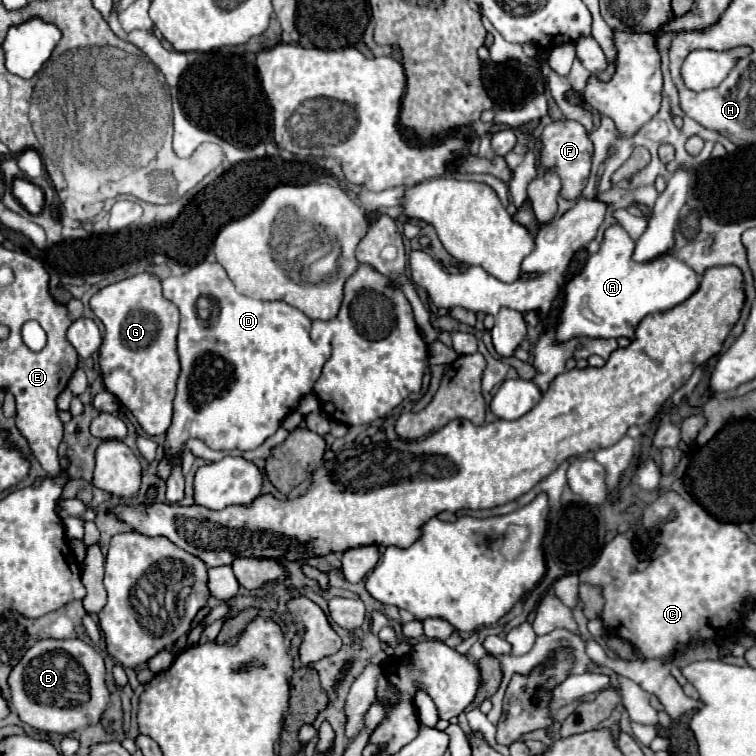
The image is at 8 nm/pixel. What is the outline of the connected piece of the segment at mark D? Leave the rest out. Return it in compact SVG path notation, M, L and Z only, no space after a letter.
M204 262L204 264L196 264L192 270L188 270L182 276L170 276L166 280L162 280L162 292L164 298L168 298L170 302L174 302L180 310L180 330L178 330L178 356L180 356L180 378L176 384L176 396L174 396L174 416L172 416L172 426L166 432L166 442L164 442L164 456L156 466L156 476L160 480L166 480L170 476L170 470L180 462L182 444L188 438L200 438L202 442L206 442L208 448L212 450L254 450L260 444L266 442L266 438L270 438L282 424L282 420L292 414L300 400L312 392L316 380L320 378L320 370L330 354L330 350L320 350L312 340L310 340L310 318L304 316L300 310L284 304L284 302L262 302L250 296L244 296L240 292L236 292L234 284L230 282L230 278L226 276L226 270L216 264L216 262Z

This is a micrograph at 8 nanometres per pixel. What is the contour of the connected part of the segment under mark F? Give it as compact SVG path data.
M558 120L544 128L542 132L542 166L554 168L562 180L560 196L566 200L578 200L584 190L584 180L590 176L590 164L592 164L592 142L586 134L586 130L572 120Z

